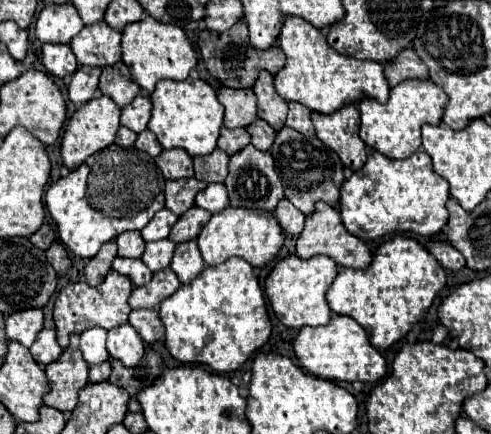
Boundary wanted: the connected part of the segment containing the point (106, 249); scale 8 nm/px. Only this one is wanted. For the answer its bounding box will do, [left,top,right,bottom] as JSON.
[85,242,117,286]

